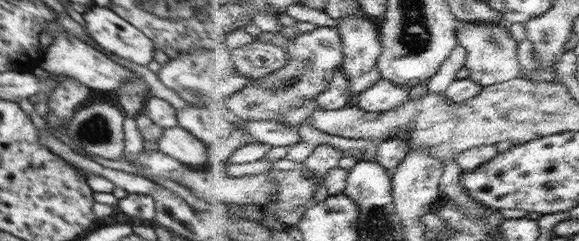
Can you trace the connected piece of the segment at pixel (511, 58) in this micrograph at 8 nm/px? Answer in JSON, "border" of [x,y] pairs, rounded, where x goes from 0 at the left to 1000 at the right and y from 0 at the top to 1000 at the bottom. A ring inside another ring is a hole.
{"border":[[[798,87],[791,112],[791,158],[794,187],[807,207],[805,274],[812,290],[812,324],[827,340],[836,365],[853,357],[869,340],[881,340],[903,311],[903,274],[896,241],[896,166],[879,124],[879,104],[869,95],[848,95],[845,87]]]}

